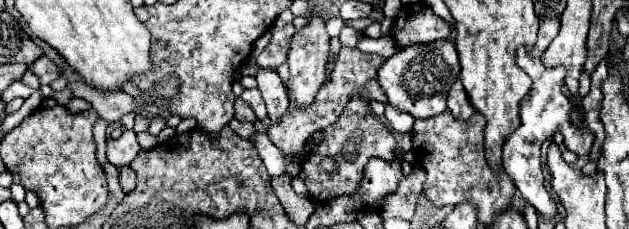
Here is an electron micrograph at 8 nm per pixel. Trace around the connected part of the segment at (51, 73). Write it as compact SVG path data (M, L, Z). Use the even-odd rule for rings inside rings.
M42 56L42 58L38 58L32 66L30 66L30 70L40 78L40 84L44 86L44 84L50 84L50 82L54 82L60 74L58 74L58 68L54 66L54 62L52 60L48 60L46 56Z

